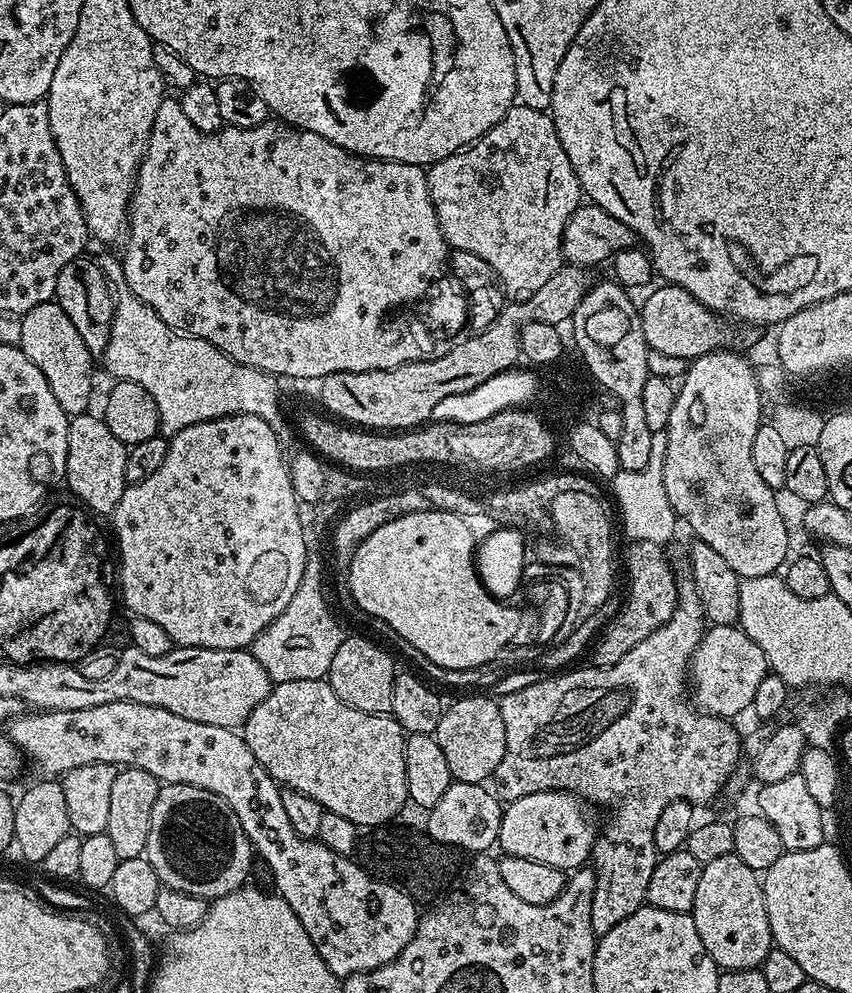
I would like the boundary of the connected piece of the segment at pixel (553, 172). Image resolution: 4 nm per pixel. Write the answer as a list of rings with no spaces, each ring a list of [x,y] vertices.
[[[517,103],[498,122],[487,132],[482,139],[470,144],[459,152],[450,154],[442,158],[437,164],[431,165],[427,169],[428,189],[430,198],[434,202],[434,210],[438,214],[438,224],[442,230],[445,240],[448,242],[449,249],[470,250],[470,254],[478,254],[498,274],[500,285],[504,288],[504,295],[509,301],[523,302],[534,294],[534,290],[539,290],[544,283],[549,280],[554,273],[565,263],[564,251],[562,250],[562,234],[566,230],[566,222],[570,222],[570,214],[579,208],[582,203],[582,193],[580,183],[574,174],[574,166],[570,166],[570,158],[566,158],[566,150],[562,150],[562,142],[558,142],[556,127],[551,115],[547,111],[538,108],[527,108],[526,105]]]

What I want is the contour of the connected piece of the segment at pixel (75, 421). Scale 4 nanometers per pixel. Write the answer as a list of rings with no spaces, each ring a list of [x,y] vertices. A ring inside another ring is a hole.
[[[85,414],[74,416],[69,419],[68,433],[66,434],[66,466],[64,467],[64,476],[68,480],[67,491],[75,496],[77,500],[88,507],[89,512],[97,517],[111,517],[116,511],[118,502],[122,498],[126,487],[126,458],[128,457],[128,448],[118,438],[114,438],[114,433],[110,431],[110,426],[99,415]]]

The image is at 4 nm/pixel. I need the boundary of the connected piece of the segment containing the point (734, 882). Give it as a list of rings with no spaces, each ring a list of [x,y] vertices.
[[[734,854],[726,858],[717,858],[716,861],[704,865],[702,878],[698,878],[698,891],[694,893],[694,906],[690,915],[694,918],[694,926],[698,929],[698,938],[702,938],[702,946],[706,946],[706,954],[710,954],[710,958],[721,970],[733,972],[759,968],[766,954],[770,954],[774,946],[761,877],[750,866],[746,866],[742,858]]]

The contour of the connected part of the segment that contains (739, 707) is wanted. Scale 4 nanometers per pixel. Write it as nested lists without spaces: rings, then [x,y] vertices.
[[[717,624],[709,627],[700,639],[700,645],[692,656],[690,665],[690,692],[694,697],[695,707],[705,711],[709,716],[736,718],[739,712],[748,712],[754,702],[754,694],[758,694],[758,686],[770,675],[768,659],[762,654],[762,646],[754,642],[744,629],[730,624]]]

